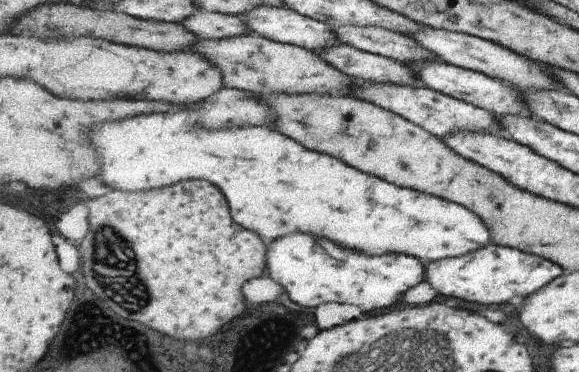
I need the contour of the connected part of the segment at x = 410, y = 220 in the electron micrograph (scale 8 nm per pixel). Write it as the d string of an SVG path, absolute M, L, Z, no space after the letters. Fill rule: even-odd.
M179 109L173 113L151 113L151 117L137 115L125 121L105 121L99 127L93 127L87 135L91 145L97 147L101 165L99 175L107 187L123 191L149 191L185 179L207 179L222 188L230 202L233 219L260 235L267 247L279 237L306 233L365 255L402 253L430 264L440 259L467 255L493 242L489 225L467 207L368 174L333 155L303 147L295 139L269 127L231 127L211 131L199 127L189 109Z

